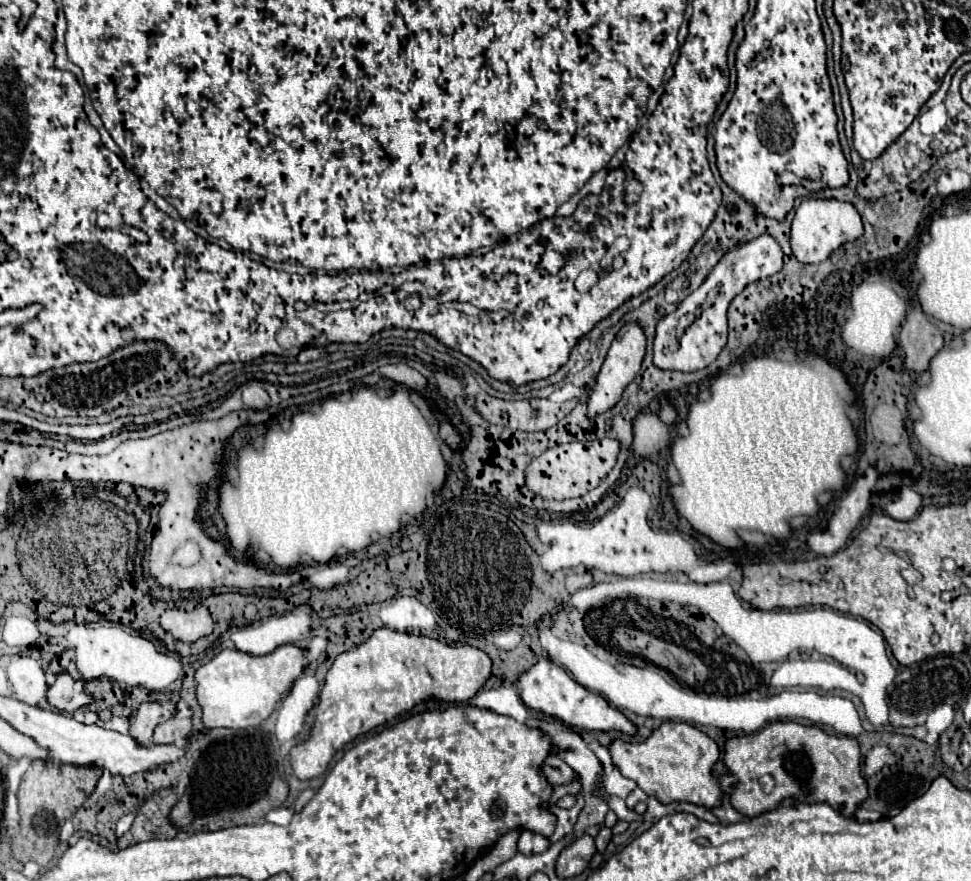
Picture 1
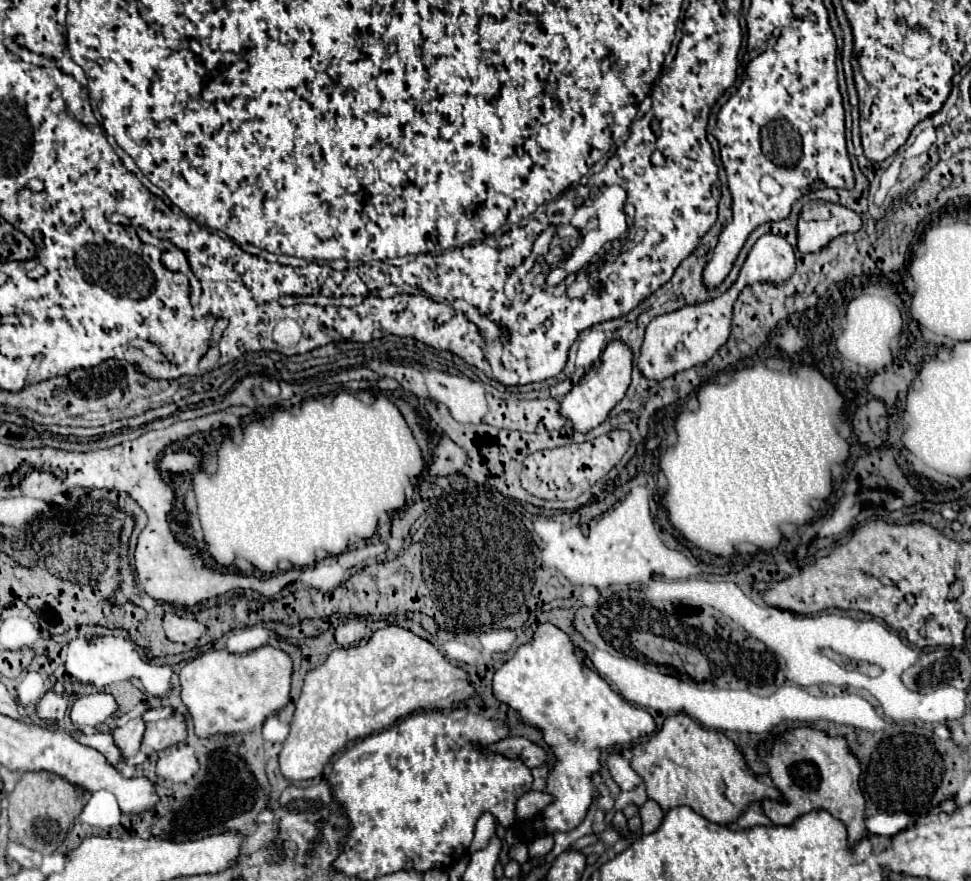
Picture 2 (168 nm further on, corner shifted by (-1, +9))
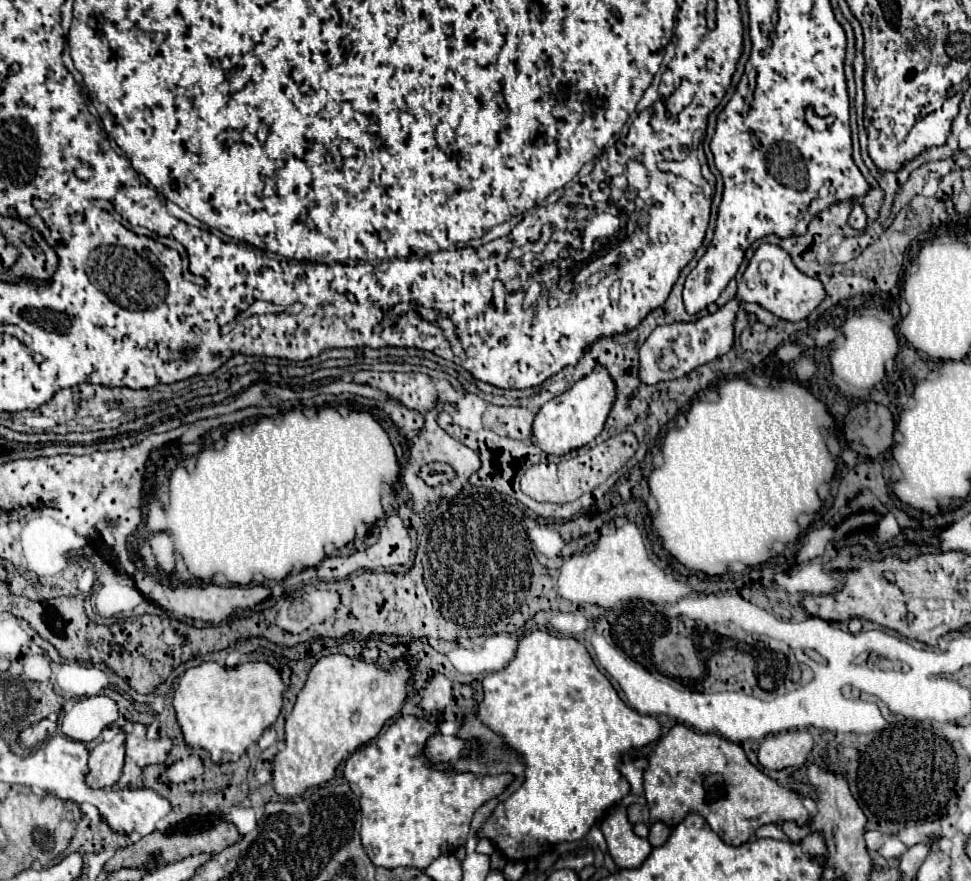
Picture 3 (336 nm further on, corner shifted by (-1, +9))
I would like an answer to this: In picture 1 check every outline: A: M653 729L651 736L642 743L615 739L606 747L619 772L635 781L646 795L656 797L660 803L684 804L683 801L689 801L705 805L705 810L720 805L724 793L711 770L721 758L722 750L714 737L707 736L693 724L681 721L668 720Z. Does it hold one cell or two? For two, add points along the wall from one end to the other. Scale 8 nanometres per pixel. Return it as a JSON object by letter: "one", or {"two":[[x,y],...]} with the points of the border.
{"A":"one"}

